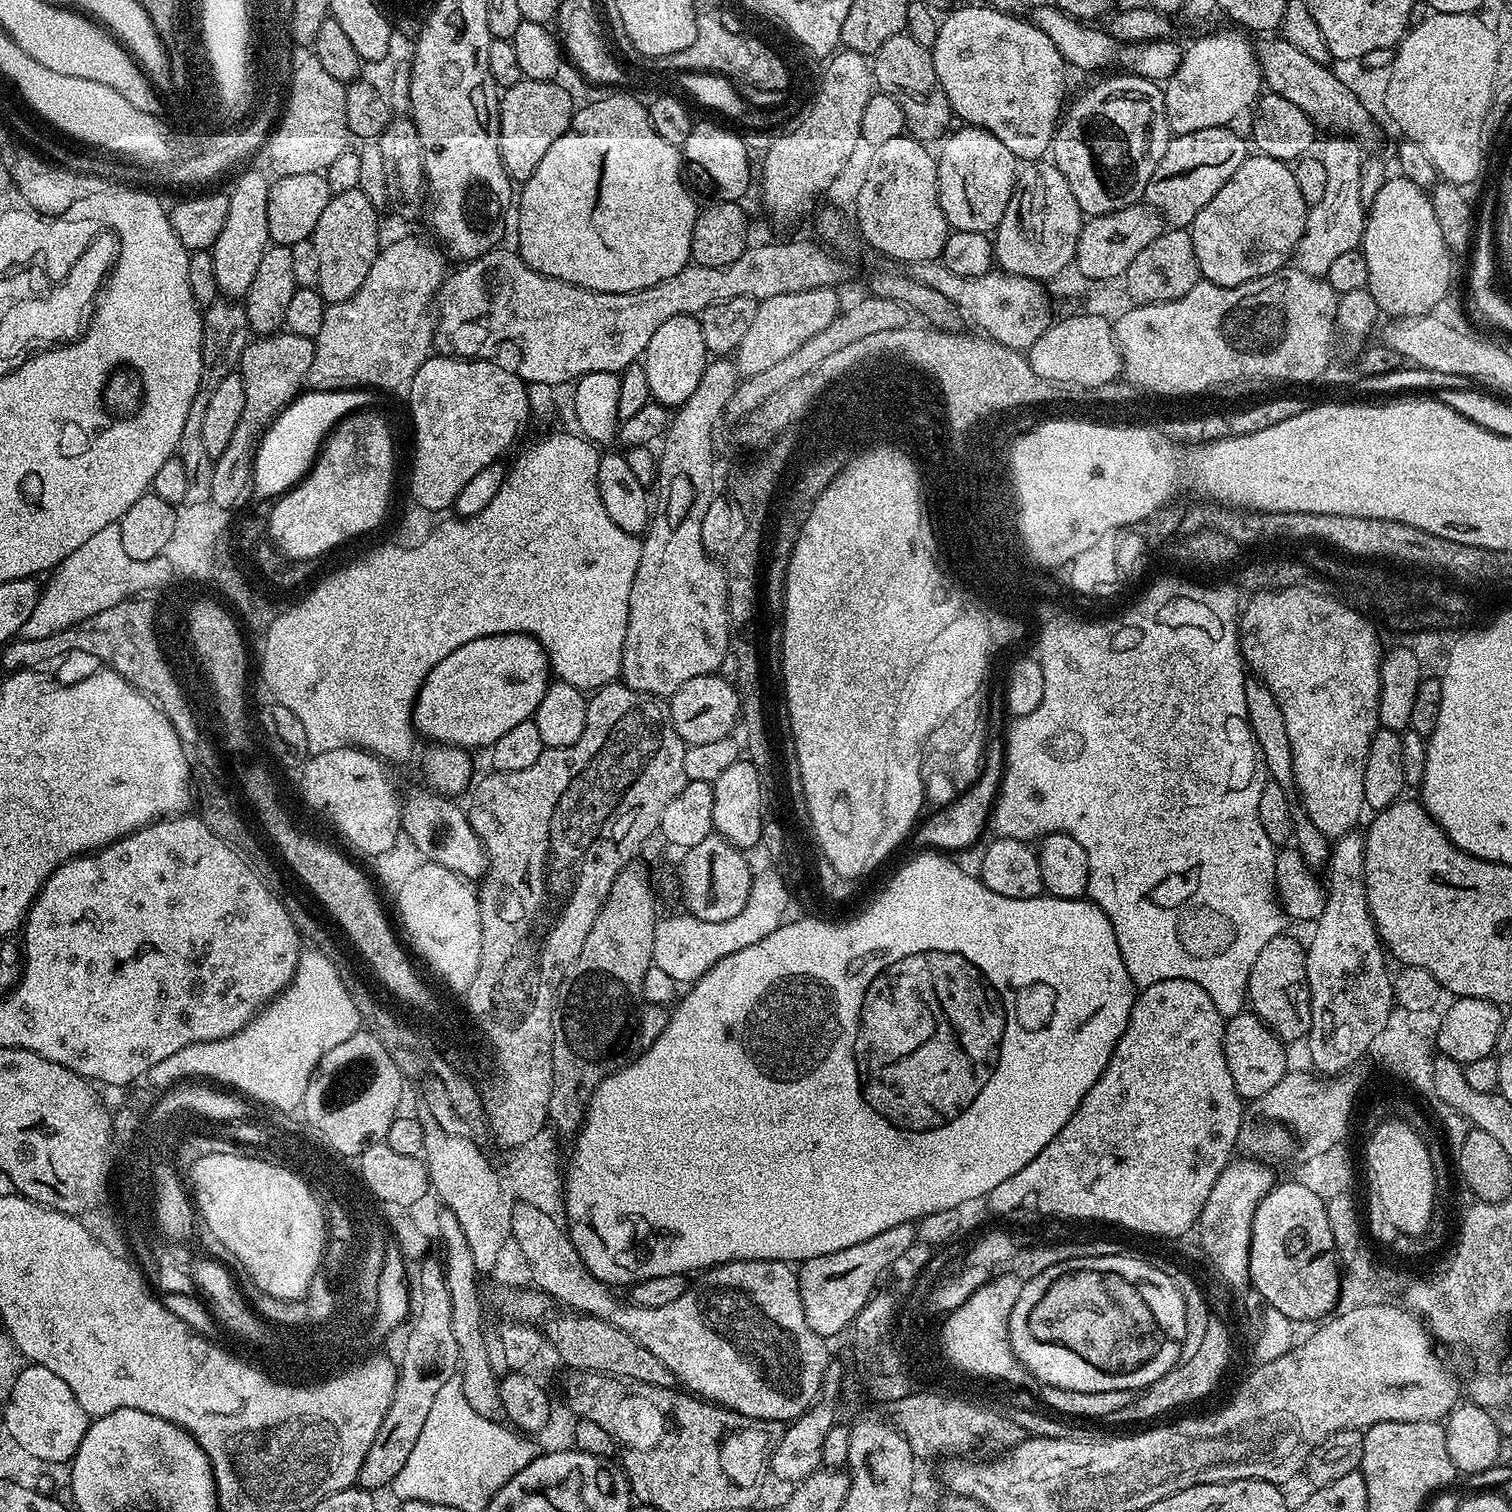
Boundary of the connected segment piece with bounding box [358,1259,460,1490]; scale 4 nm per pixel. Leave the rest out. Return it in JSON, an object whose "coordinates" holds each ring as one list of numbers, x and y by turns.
{"coordinates":[[439,1259,427,1260,423,1261,425,1264,420,1268,420,1305,417,1306,416,1304,414,1308,416,1321,413,1322,412,1329,408,1332,408,1341,404,1344,404,1353,401,1354,400,1360,398,1359,396,1389,394,1390,392,1405,374,1438,374,1442,370,1442,370,1450,362,1457,360,1462,358,1484,359,1487,369,1490,391,1485,392,1480,402,1470,402,1466,405,1466,407,1458,410,1457,413,1447,418,1442,418,1434,421,1433,422,1426,425,1425,426,1418,429,1416,434,1396,458,1368,460,1351,458,1350,458,1342,454,1342,454,1330,450,1322,452,1303,450,1302,448,1282,444,1277,444,1266]]}

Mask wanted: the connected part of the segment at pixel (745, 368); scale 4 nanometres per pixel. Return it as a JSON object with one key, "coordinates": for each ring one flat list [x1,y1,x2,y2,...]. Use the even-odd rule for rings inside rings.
{"coordinates":[[835,287,815,288,814,290,802,290,794,294,778,294,778,298,766,298,759,301,756,305,754,322,750,322,750,330,746,330,742,342,736,347,734,353,737,373,741,377,762,374,762,370,774,366,774,362,782,362,782,358,794,354,794,350,798,350,804,342,814,338,814,334,818,334,820,330,826,330,826,326,830,326,830,322,834,322,834,318,842,311,842,303,840,304,839,298,836,297,836,292]]}

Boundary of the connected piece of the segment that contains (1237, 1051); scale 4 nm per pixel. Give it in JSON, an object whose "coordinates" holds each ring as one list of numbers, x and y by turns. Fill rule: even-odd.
{"coordinates":[[1242,1010,1225,1021,1223,1052,1226,1054,1230,1076,1234,1079,1234,1088,1241,1099,1248,1102,1258,1099,1280,1082,1288,1071,1284,1048,1285,1043,1250,1010]]}

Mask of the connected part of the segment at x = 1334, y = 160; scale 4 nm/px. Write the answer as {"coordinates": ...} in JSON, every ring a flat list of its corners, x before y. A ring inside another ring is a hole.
{"coordinates":[[1336,134,1328,138,1324,149,1319,149,1320,161,1326,166,1326,195,1309,207,1304,233,1294,253,1295,267,1311,276,1327,277,1330,262,1341,254,1357,251,1364,243,1366,206,1362,202,1362,151,1359,147,1355,139]]}

